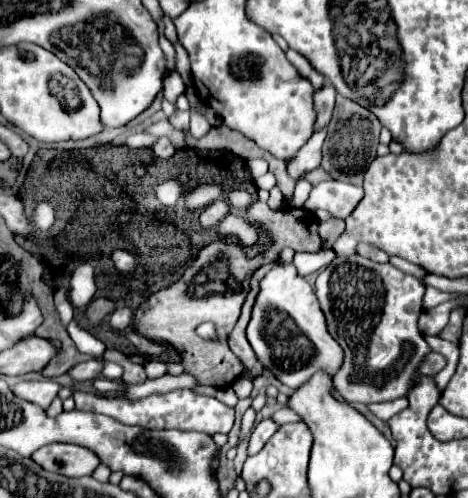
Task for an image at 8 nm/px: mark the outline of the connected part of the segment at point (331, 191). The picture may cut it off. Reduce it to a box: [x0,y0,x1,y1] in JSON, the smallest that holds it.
[304,181,364,218]

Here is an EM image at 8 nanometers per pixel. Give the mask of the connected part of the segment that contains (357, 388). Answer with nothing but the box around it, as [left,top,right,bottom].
[316,254,430,402]

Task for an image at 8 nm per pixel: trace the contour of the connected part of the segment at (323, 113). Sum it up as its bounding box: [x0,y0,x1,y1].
[314,84,336,132]

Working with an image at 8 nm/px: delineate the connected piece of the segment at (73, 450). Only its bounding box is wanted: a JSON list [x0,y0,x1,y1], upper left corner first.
[32,444,100,478]

